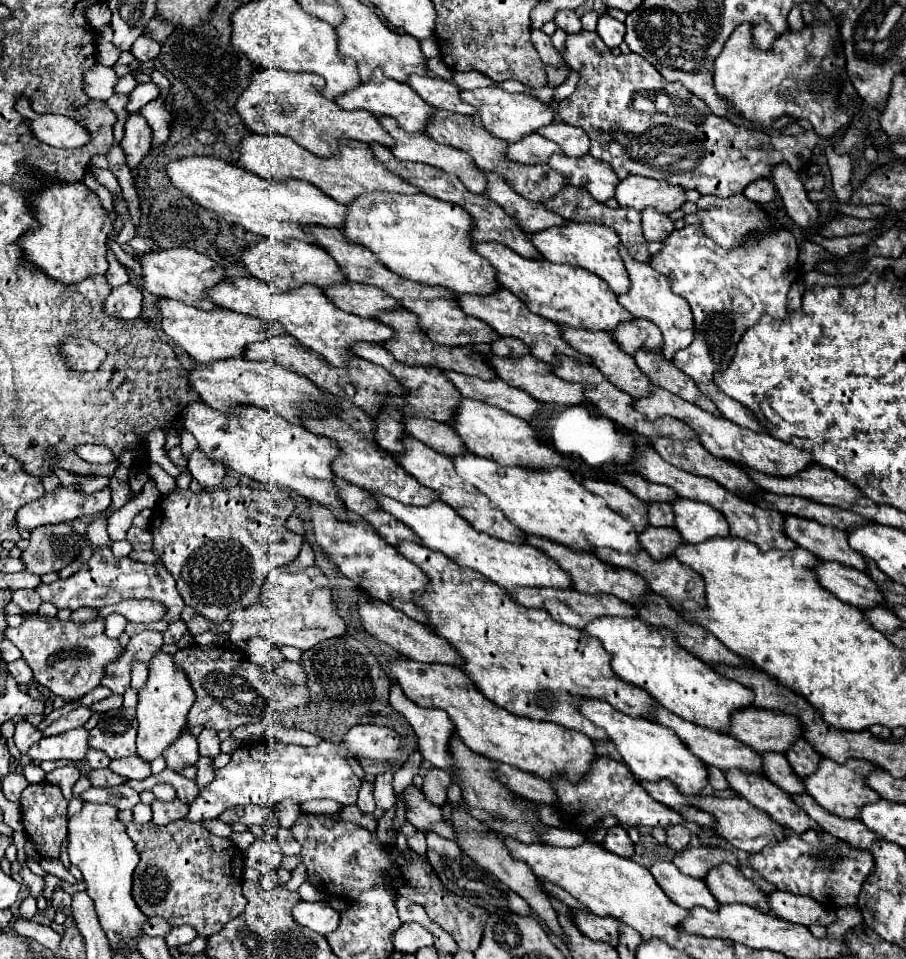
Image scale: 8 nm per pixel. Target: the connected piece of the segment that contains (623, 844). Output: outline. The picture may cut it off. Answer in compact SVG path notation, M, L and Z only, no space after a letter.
M612 826L612 828L608 828L602 846L604 846L606 850L610 850L612 854L622 856L622 858L630 858L630 856L634 854L634 844L632 844L626 828L622 828L622 826Z

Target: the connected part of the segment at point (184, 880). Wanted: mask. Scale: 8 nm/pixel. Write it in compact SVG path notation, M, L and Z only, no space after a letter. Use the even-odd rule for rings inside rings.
M176 820L166 826L126 824L128 836L140 852L140 862L134 870L134 900L148 916L162 916L170 926L192 926L198 936L210 938L224 924L244 912L246 898L242 894L244 856L230 842L210 834L202 824Z

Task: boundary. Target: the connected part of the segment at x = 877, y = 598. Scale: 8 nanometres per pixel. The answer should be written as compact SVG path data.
M820 560L814 566L814 574L828 592L832 592L836 598L840 598L846 604L852 604L860 610L872 608L872 606L878 606L884 602L882 592L876 586L876 582L860 570L842 566L840 562Z

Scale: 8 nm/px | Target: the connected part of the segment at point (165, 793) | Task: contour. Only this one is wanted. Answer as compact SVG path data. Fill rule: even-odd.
M158 784L152 788L152 794L156 800L162 800L162 802L172 802L176 800L176 790L172 786L166 786L166 784Z

